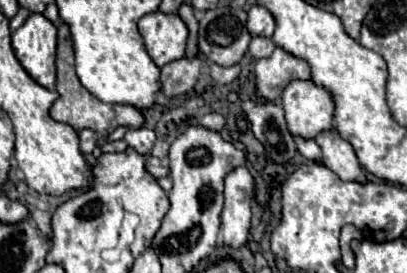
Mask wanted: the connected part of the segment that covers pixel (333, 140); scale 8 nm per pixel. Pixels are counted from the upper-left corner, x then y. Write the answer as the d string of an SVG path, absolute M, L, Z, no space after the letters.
M335 128L327 132L319 132L315 140L323 150L323 164L331 168L341 180L365 182L365 174L357 162L357 154L353 146L347 140L343 140L339 132L335 132Z

